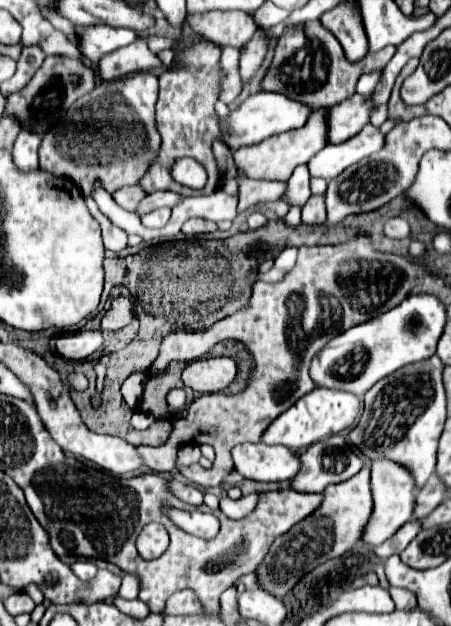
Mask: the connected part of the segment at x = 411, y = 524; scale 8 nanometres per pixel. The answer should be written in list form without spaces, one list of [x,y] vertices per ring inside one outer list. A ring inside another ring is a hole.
[[[411,519],[411,521],[407,521],[391,539],[387,539],[387,543],[383,543],[383,545],[379,545],[379,547],[369,547],[371,551],[375,551],[381,559],[387,559],[389,555],[393,555],[393,553],[401,553],[405,547],[407,547],[407,543],[419,533],[419,521],[415,521],[415,519]]]

